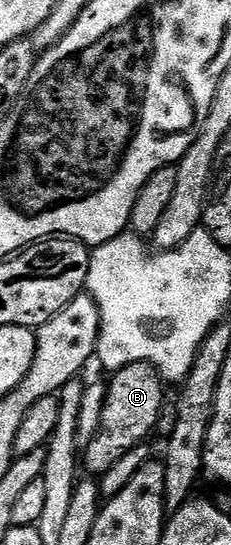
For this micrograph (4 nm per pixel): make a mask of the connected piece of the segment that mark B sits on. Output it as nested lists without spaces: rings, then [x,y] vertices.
[[[133,362],[123,366],[121,370],[113,371],[111,381],[106,387],[106,403],[103,406],[103,416],[99,430],[90,442],[84,446],[84,470],[90,476],[101,476],[120,460],[132,448],[143,445],[146,437],[155,433],[157,416],[164,393],[164,383],[157,368],[147,362]]]

